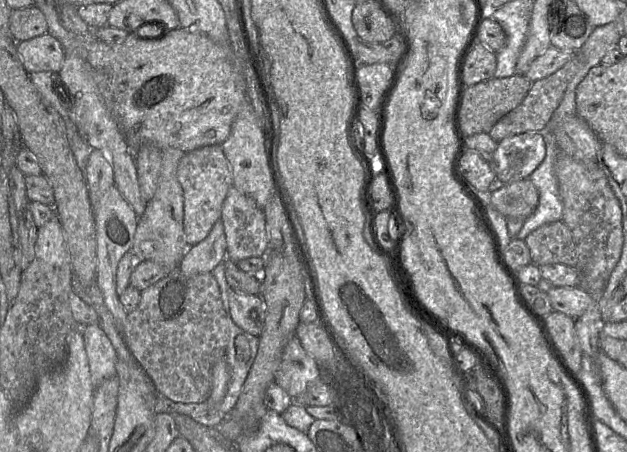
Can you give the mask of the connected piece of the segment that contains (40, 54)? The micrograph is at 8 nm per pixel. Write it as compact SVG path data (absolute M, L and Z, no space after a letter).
M49 33L17 42L16 50L29 74L47 72L57 75L65 57L62 45Z

